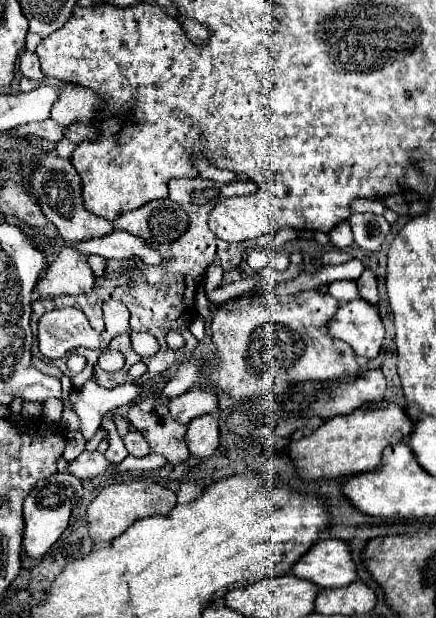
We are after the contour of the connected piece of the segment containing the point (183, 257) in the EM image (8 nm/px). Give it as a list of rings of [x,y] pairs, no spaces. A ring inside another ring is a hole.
[[[192,177],[192,179],[170,179],[168,183],[169,198],[171,201],[184,205],[188,217],[190,217],[190,227],[188,231],[176,239],[174,243],[168,243],[168,245],[152,245],[156,251],[160,251],[160,255],[164,257],[164,261],[160,265],[146,265],[142,259],[108,259],[106,261],[106,271],[102,277],[96,277],[94,281],[94,287],[92,291],[84,293],[84,295],[74,295],[74,297],[60,297],[60,299],[48,299],[48,301],[34,301],[32,303],[32,331],[34,331],[34,345],[32,345],[32,353],[34,357],[58,367],[62,373],[67,374],[72,379],[72,385],[76,389],[84,387],[84,383],[88,381],[94,381],[106,389],[112,389],[116,385],[120,385],[122,381],[132,381],[128,377],[128,367],[142,361],[148,371],[138,379],[138,383],[148,383],[152,381],[158,373],[170,369],[172,365],[178,365],[182,363],[192,351],[194,347],[198,345],[198,339],[190,333],[190,323],[196,315],[196,293],[200,289],[200,281],[204,279],[206,275],[206,269],[216,263],[220,265],[224,271],[230,271],[234,267],[240,265],[244,253],[250,249],[250,241],[242,241],[242,243],[228,243],[228,241],[222,241],[218,239],[210,229],[208,229],[208,213],[214,209],[216,201],[218,199],[210,199],[206,205],[196,205],[192,203],[192,193],[194,191],[204,191],[208,187],[218,187],[220,189],[220,195],[254,195],[256,193],[256,185],[252,181],[232,181],[232,183],[216,183],[216,181],[208,181],[208,179],[202,179],[202,177]],[[108,299],[116,299],[120,303],[124,303],[130,311],[130,331],[146,331],[150,335],[154,335],[158,341],[160,341],[160,349],[156,355],[152,357],[140,357],[134,349],[132,349],[132,339],[130,339],[130,333],[124,333],[124,335],[116,335],[110,345],[106,347],[106,351],[120,351],[126,359],[126,365],[120,369],[120,371],[114,371],[114,373],[106,373],[102,371],[96,363],[98,363],[98,357],[104,353],[102,349],[73,349],[68,354],[78,353],[78,355],[84,355],[86,357],[86,367],[82,373],[74,375],[68,372],[65,364],[65,356],[60,359],[46,359],[38,351],[38,341],[36,341],[36,325],[38,325],[38,319],[50,311],[50,309],[60,309],[60,307],[76,307],[80,311],[84,311],[84,315],[88,317],[90,325],[96,329],[96,331],[104,331],[104,315],[102,315],[102,303],[108,301]],[[168,331],[178,331],[184,335],[186,339],[186,345],[184,349],[180,351],[170,351],[164,343],[164,335]]]

